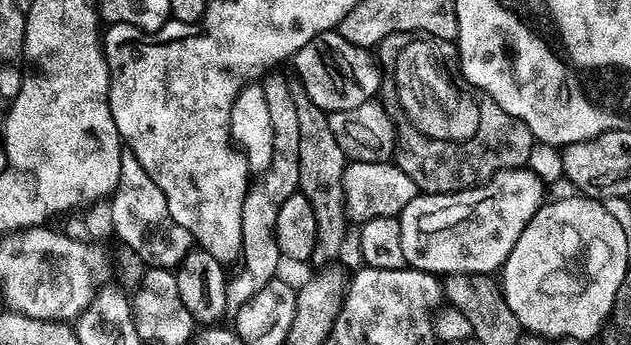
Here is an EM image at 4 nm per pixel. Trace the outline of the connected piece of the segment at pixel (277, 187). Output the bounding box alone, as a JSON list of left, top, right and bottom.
[227,154,299,306]

